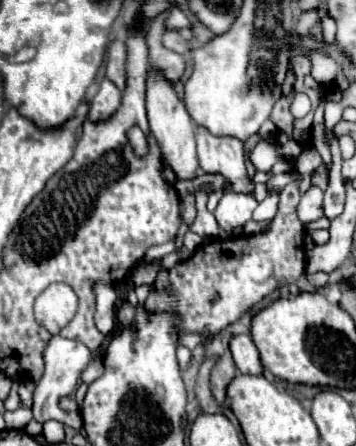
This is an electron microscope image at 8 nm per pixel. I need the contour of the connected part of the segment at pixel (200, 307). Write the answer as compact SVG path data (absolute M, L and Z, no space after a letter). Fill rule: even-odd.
M300 179L286 185L280 195L280 205L270 221L270 227L250 237L232 237L224 241L212 241L196 249L196 253L170 269L170 293L152 291L146 299L150 311L174 309L184 321L186 333L200 331L204 335L216 335L230 323L238 321L244 311L262 301L282 283L296 281L306 267L304 259L304 225L296 217L296 205L300 201Z

